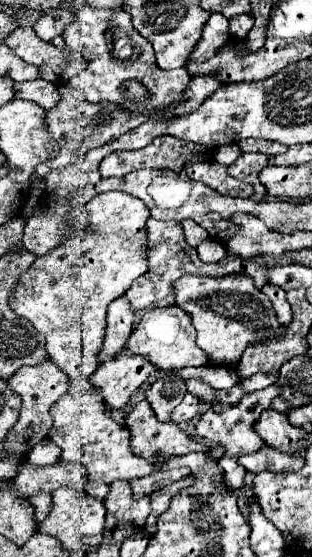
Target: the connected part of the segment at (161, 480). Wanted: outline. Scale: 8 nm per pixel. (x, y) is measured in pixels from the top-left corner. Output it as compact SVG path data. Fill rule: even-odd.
M179 468L179 470L171 470L171 472L153 472L153 474L145 476L145 478L133 478L129 482L131 482L133 496L143 498L143 496L147 496L147 494L151 494L151 492L179 480L179 478L185 478L189 474L191 474L189 468Z

